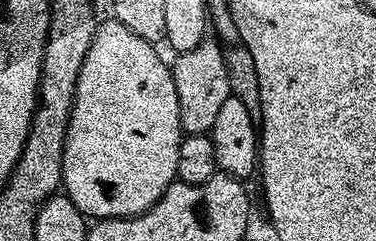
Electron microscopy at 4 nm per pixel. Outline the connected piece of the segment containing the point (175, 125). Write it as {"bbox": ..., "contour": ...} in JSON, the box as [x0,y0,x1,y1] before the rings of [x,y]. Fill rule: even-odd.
{"bbox":[62,18,184,220],"contour":[[[107,18],[99,23],[98,30],[92,38],[92,46],[88,46],[88,50],[84,54],[84,62],[80,66],[80,74],[76,78],[76,94],[74,95],[72,114],[68,122],[66,137],[62,143],[62,188],[64,195],[87,218],[111,220],[117,216],[141,216],[163,196],[169,184],[175,183],[178,174],[176,158],[180,155],[180,142],[184,135],[180,122],[180,102],[176,98],[176,82],[173,71],[168,67],[167,61],[165,64],[158,57],[158,52],[154,48],[157,47],[151,41],[140,38],[140,34],[132,34],[132,30],[128,30],[128,26],[124,26],[119,20]]]}

